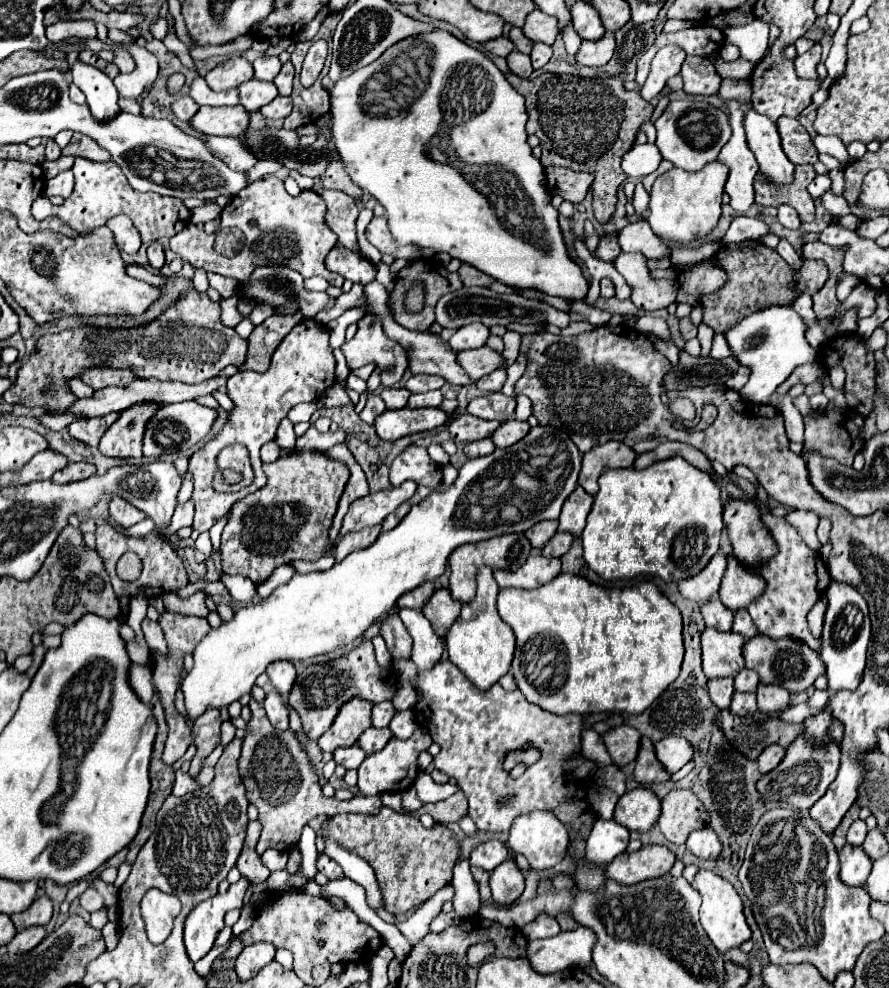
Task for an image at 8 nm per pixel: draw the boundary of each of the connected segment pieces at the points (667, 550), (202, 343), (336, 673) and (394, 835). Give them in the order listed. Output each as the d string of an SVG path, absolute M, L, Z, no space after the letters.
M668 458L662 462L654 462L644 470L606 470L602 472L598 484L600 490L594 496L594 506L588 514L588 524L582 532L582 542L584 560L600 578L620 580L650 574L662 578L664 582L682 580L704 570L710 558L718 552L720 534L724 528L720 488L712 480L712 476L708 476L708 472L698 470L684 458Z
M188 288L174 304L168 306L154 322L128 328L94 328L82 326L64 330L60 334L44 334L36 342L36 350L22 362L16 384L2 395L6 404L22 404L28 408L42 406L46 411L66 410L76 396L64 388L70 378L78 378L82 370L108 366L128 368L140 380L178 380L184 384L198 384L214 378L226 366L244 364L248 340L240 338L232 328L220 322L220 304L212 302L206 294Z
M364 640L360 646L356 646L346 656L340 656L336 660L324 662L324 664L310 664L306 666L290 690L288 704L298 712L302 720L302 728L308 738L320 738L334 722L340 708L350 702L352 698L362 698L372 704L392 700L398 690L398 676L392 668L378 666L374 658L374 648L370 640Z
M382 808L374 816L338 814L328 820L330 836L346 850L364 858L376 874L384 908L398 916L424 904L440 888L450 884L452 868L460 860L460 842L444 824L424 828L418 818Z

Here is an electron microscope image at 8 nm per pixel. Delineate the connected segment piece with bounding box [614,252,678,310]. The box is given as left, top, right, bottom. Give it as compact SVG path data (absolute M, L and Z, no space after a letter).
M618 254L614 268L632 286L632 302L640 310L660 310L676 302L678 284L674 280L652 280L648 274L648 259L642 254Z

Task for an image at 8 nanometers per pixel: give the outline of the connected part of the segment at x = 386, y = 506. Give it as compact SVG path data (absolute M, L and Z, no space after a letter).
M406 480L398 488L382 490L382 492L368 494L368 496L356 500L344 518L340 534L348 534L348 532L362 530L366 526L382 524L382 520L388 514L392 514L402 502L406 502L414 496L416 488L418 488L418 484L414 480Z

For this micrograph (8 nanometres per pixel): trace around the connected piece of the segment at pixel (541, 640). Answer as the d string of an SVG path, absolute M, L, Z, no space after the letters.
M558 574L552 582L538 586L534 590L518 590L518 588L504 588L498 594L498 614L500 618L514 630L516 634L516 652L514 652L514 660L512 660L512 676L516 680L518 690L524 694L524 698L530 704L536 704L540 708L544 708L546 712L564 716L570 712L576 714L594 714L594 712L628 712L628 714L640 714L644 712L680 674L680 664L682 664L682 656L684 656L684 644L682 644L682 616L676 610L676 606L666 600L666 596L652 584L652 582L644 582L636 588L620 588L620 592L612 592L606 594L602 588L590 584L588 580L574 576L574 574Z

